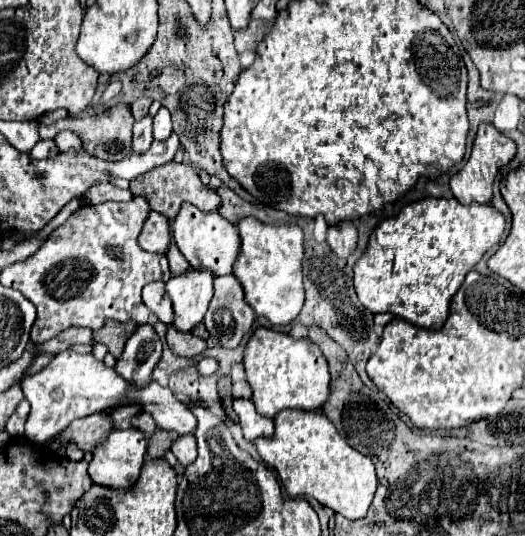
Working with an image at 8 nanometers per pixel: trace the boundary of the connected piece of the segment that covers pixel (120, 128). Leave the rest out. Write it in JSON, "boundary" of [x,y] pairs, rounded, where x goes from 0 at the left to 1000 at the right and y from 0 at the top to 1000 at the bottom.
{"boundary":[[[219,194],[219,198],[204,201],[200,209],[170,213],[158,220],[124,220],[97,235],[74,228],[70,243],[74,243],[74,257],[82,257],[82,261],[105,257],[116,243],[135,243],[154,257],[162,284],[170,284],[173,291],[185,291],[192,299],[230,299],[242,284],[250,284],[250,235],[253,235],[253,216],[250,216],[246,194]]]}

